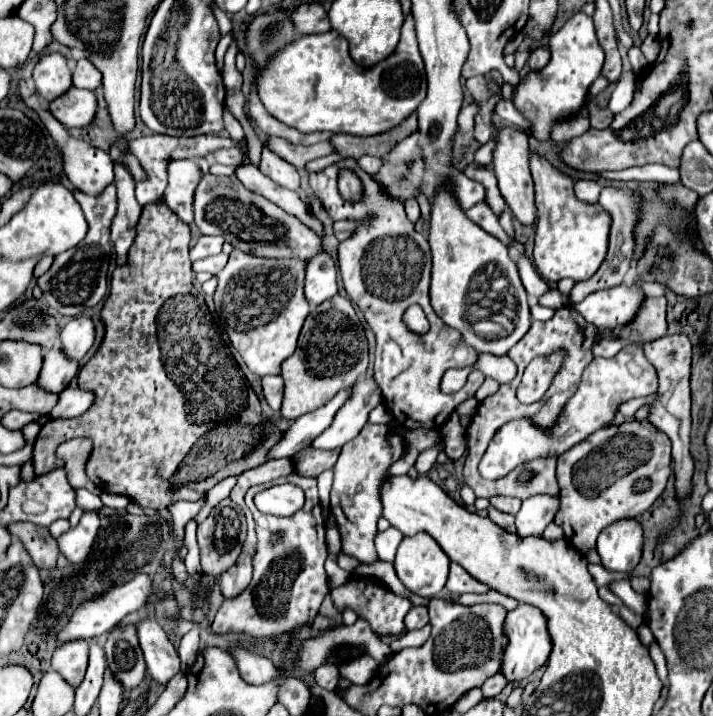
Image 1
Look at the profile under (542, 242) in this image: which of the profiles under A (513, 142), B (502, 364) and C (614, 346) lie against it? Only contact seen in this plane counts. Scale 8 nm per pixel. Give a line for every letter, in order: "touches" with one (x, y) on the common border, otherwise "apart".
A: touches (534, 189)
B: apart
C: apart

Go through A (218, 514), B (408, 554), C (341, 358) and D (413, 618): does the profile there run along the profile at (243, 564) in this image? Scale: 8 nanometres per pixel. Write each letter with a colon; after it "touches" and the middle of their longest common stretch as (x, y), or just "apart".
A: touches (234, 564)
B: apart
C: apart
D: apart

